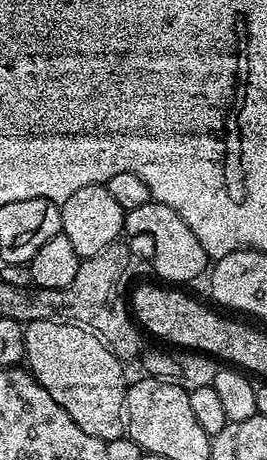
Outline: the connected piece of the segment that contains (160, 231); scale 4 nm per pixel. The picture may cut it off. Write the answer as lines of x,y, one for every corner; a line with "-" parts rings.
151,202
129,209
124,216
124,232
127,237
150,236
154,243
154,272
159,281
186,286
189,280
207,271
208,257
204,246
200,246
200,238
196,238
196,234
188,230
188,222
184,222
184,218
180,218
180,214
168,206

